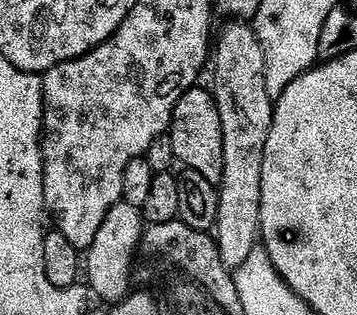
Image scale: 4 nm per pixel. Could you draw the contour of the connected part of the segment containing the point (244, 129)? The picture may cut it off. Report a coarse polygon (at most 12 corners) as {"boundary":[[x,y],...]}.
{"boundary":[[231,21],[213,47],[224,131],[220,261],[260,238],[273,100],[263,50]]}

